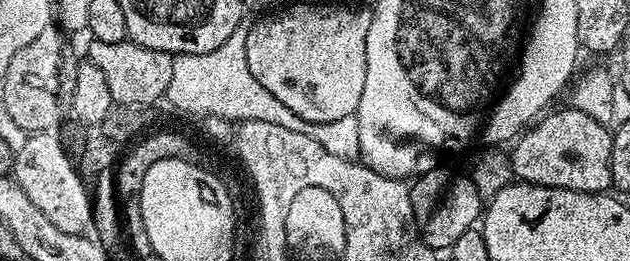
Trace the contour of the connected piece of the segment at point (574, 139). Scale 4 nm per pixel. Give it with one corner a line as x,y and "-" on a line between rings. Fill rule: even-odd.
558,109
540,116
514,142
515,150
509,153
512,174
528,185
572,189
578,193
610,190
612,130
597,123
597,119
585,115
580,109

